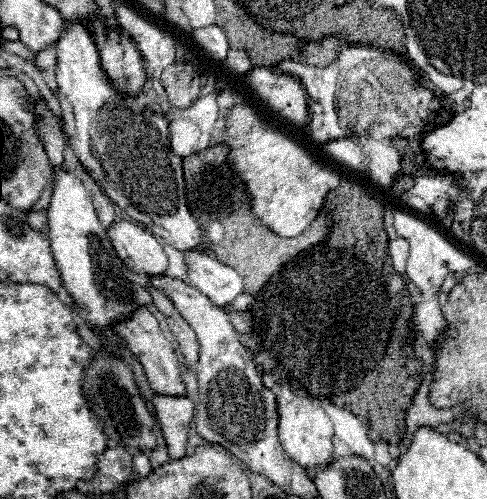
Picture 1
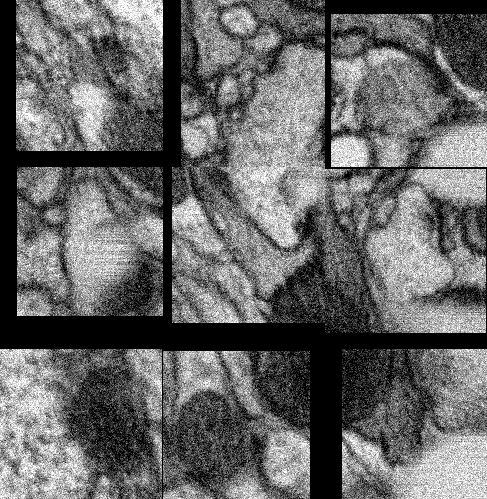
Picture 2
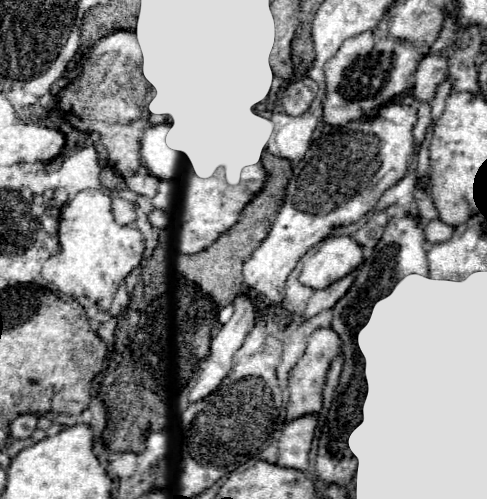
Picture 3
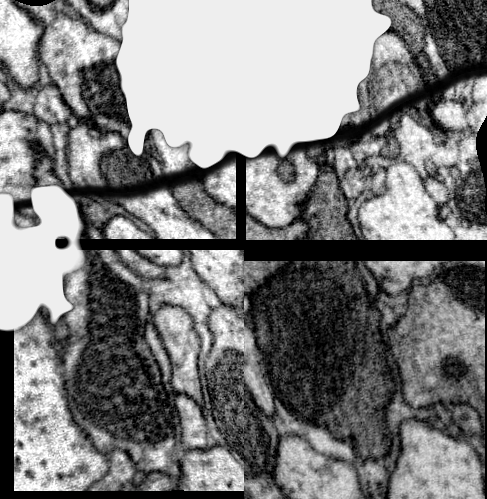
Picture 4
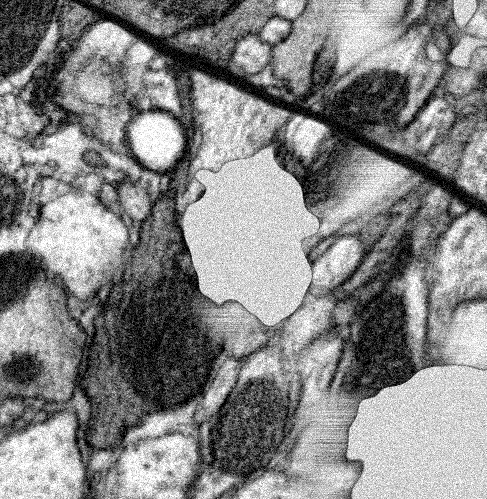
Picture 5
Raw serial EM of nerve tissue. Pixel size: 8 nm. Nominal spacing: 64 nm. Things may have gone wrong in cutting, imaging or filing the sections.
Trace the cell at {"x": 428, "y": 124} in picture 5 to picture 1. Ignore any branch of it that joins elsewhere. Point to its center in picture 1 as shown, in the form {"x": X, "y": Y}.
{"x": 18, "y": 5}

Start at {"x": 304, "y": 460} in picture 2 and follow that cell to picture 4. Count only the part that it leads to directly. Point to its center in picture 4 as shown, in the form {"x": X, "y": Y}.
{"x": 317, "y": 489}

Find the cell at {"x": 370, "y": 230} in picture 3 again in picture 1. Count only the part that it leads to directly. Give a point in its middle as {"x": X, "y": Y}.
{"x": 104, "y": 210}

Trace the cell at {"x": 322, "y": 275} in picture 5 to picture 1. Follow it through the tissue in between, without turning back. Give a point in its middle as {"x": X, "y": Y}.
{"x": 137, "y": 248}

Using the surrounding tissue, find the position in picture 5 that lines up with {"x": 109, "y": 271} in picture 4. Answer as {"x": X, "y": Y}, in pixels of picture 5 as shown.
{"x": 384, "y": 288}

